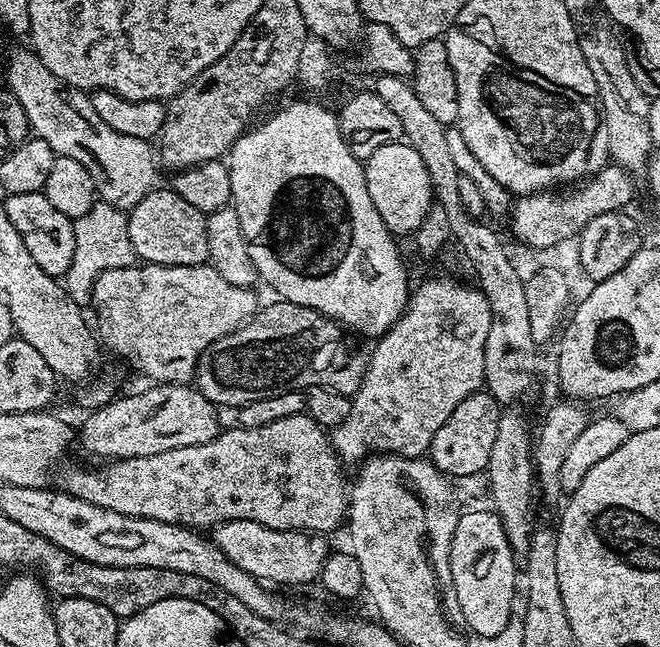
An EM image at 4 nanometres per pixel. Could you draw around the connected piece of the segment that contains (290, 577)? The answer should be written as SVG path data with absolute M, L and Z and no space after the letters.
M227 520L217 524L215 528L211 529L210 536L220 547L222 554L226 554L226 558L230 558L230 562L234 562L236 566L242 566L255 580L267 582L272 586L280 586L276 584L308 584L311 580L312 583L319 581L320 571L330 551L327 535L319 532L276 530L249 520Z

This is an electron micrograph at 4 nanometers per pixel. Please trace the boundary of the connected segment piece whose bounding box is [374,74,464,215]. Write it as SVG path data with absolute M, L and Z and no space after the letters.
M383 74L375 77L374 91L382 98L386 106L398 117L402 125L403 139L411 145L426 165L426 170L431 176L432 191L436 202L442 206L445 215L448 208L462 208L462 198L459 197L458 178L460 173L454 164L453 154L450 152L448 133L445 125L438 122L437 118L428 113L426 106L419 101L417 92L411 83L402 76L386 76Z

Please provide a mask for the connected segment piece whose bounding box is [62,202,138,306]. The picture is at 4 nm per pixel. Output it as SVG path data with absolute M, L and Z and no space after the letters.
M96 202L88 213L73 219L74 226L74 262L70 262L70 270L62 278L68 297L75 304L88 306L92 304L94 282L106 270L131 268L138 257L130 242L128 229L128 212L123 208L115 208L103 202Z

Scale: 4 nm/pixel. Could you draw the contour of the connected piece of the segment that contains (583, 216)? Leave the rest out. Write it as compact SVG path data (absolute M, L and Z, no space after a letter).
M612 162L587 177L579 186L565 191L568 192L565 196L556 196L560 194L549 190L519 197L513 203L510 213L512 232L522 243L529 244L532 248L552 248L559 240L566 239L571 232L572 235L579 233L586 226L586 222L590 222L598 214L627 209L632 200L628 185L630 179L627 173Z

